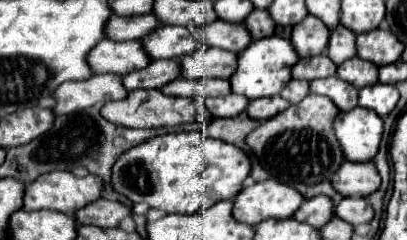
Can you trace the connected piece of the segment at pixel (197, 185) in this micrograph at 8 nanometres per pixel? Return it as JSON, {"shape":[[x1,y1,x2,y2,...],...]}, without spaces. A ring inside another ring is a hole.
{"shape":[[202,131,168,133,118,157,112,167,112,187,132,203,146,203,166,213,194,213,222,199,234,199,250,171,250,157,236,145,214,141]]}

